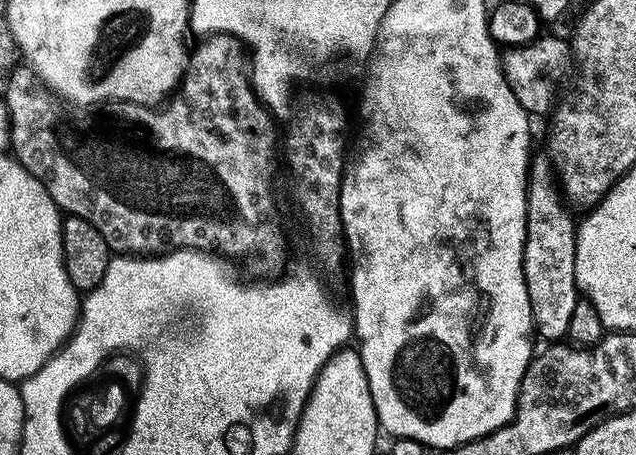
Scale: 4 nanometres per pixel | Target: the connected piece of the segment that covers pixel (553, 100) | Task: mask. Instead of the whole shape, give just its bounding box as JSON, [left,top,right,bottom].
[504,36,576,116]

